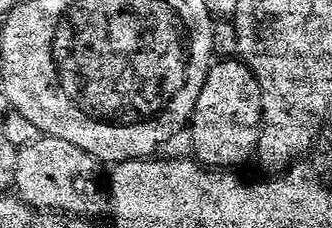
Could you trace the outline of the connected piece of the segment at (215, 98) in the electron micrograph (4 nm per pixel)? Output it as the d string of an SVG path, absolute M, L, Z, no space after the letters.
M241 59L218 60L210 65L188 121L193 159L208 168L233 169L255 155L260 130L260 86Z

